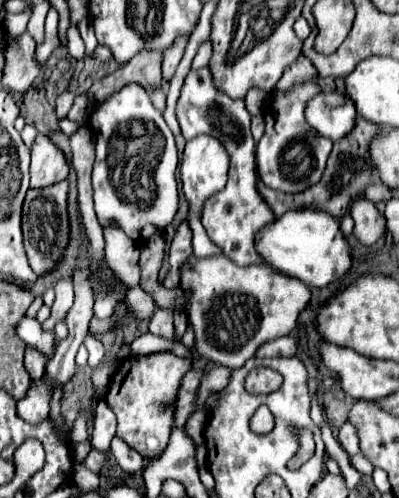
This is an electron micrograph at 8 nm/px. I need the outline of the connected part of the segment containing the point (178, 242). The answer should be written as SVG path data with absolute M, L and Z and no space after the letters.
M184 221L184 223L180 223L180 227L176 231L176 237L170 243L170 251L168 251L168 255L170 255L170 271L166 273L166 279L170 279L174 283L174 287L178 287L178 267L182 263L186 263L186 259L192 255L190 239L192 239L192 235L190 235L190 229L188 229L188 225Z

